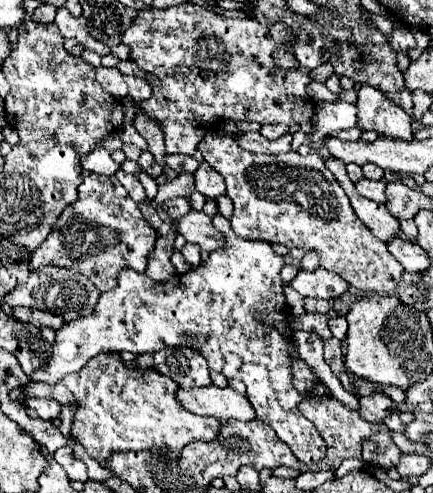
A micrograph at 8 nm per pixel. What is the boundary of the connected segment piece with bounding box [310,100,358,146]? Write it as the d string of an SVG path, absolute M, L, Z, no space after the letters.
M334 102L334 104L316 104L316 114L312 120L314 132L310 136L310 146L320 144L320 140L328 132L340 132L354 128L358 124L356 106L348 102Z

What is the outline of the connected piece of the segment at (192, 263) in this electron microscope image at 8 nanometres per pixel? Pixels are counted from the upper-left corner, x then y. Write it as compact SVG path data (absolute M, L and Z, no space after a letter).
M186 244L182 248L182 256L186 260L186 264L190 266L190 270L194 270L198 264L200 264L200 246L196 244Z

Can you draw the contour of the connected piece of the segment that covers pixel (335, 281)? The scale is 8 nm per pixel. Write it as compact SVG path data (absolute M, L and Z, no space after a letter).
M318 268L316 272L300 270L296 274L296 278L292 280L292 288L300 296L332 300L332 298L340 298L344 292L348 292L350 284L346 284L346 280L342 280L338 274Z

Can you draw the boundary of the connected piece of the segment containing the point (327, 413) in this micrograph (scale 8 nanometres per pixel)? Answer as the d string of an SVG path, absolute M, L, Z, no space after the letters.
M305 398L298 404L298 408L306 418L312 418L312 424L316 426L322 440L326 442L326 456L318 464L314 464L310 470L338 468L344 458L360 458L362 456L362 438L368 438L378 432L388 432L388 428L382 422L380 422L380 428L376 428L376 424L360 420L358 412L350 412L336 398Z

